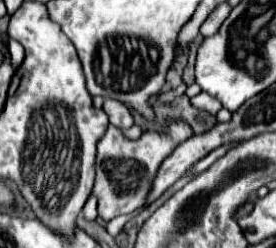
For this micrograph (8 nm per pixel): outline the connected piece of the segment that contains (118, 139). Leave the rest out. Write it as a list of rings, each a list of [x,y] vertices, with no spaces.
[[[170,122],[164,134],[144,132],[138,140],[128,140],[116,126],[108,126],[106,134],[98,142],[98,156],[96,156],[94,194],[98,198],[98,216],[114,218],[142,208],[158,166],[174,150],[174,146],[178,146],[182,140],[190,136],[192,128],[184,122]]]

